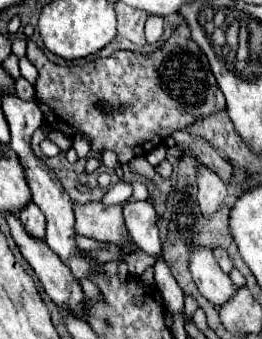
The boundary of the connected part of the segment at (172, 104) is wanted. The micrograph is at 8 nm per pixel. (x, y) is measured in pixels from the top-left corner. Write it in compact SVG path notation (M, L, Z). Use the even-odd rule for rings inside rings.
M181 24L173 36L153 54L141 56L129 50L119 50L109 58L97 58L85 66L59 66L53 64L43 50L29 40L27 42L27 60L37 68L39 78L35 84L35 98L45 114L45 122L63 134L87 134L93 138L93 152L113 150L119 154L119 162L127 164L135 156L145 156L159 144L163 144L173 132L189 128L195 120L211 116L225 108L225 96L217 86L217 80L211 72L207 56L191 38L189 26Z

